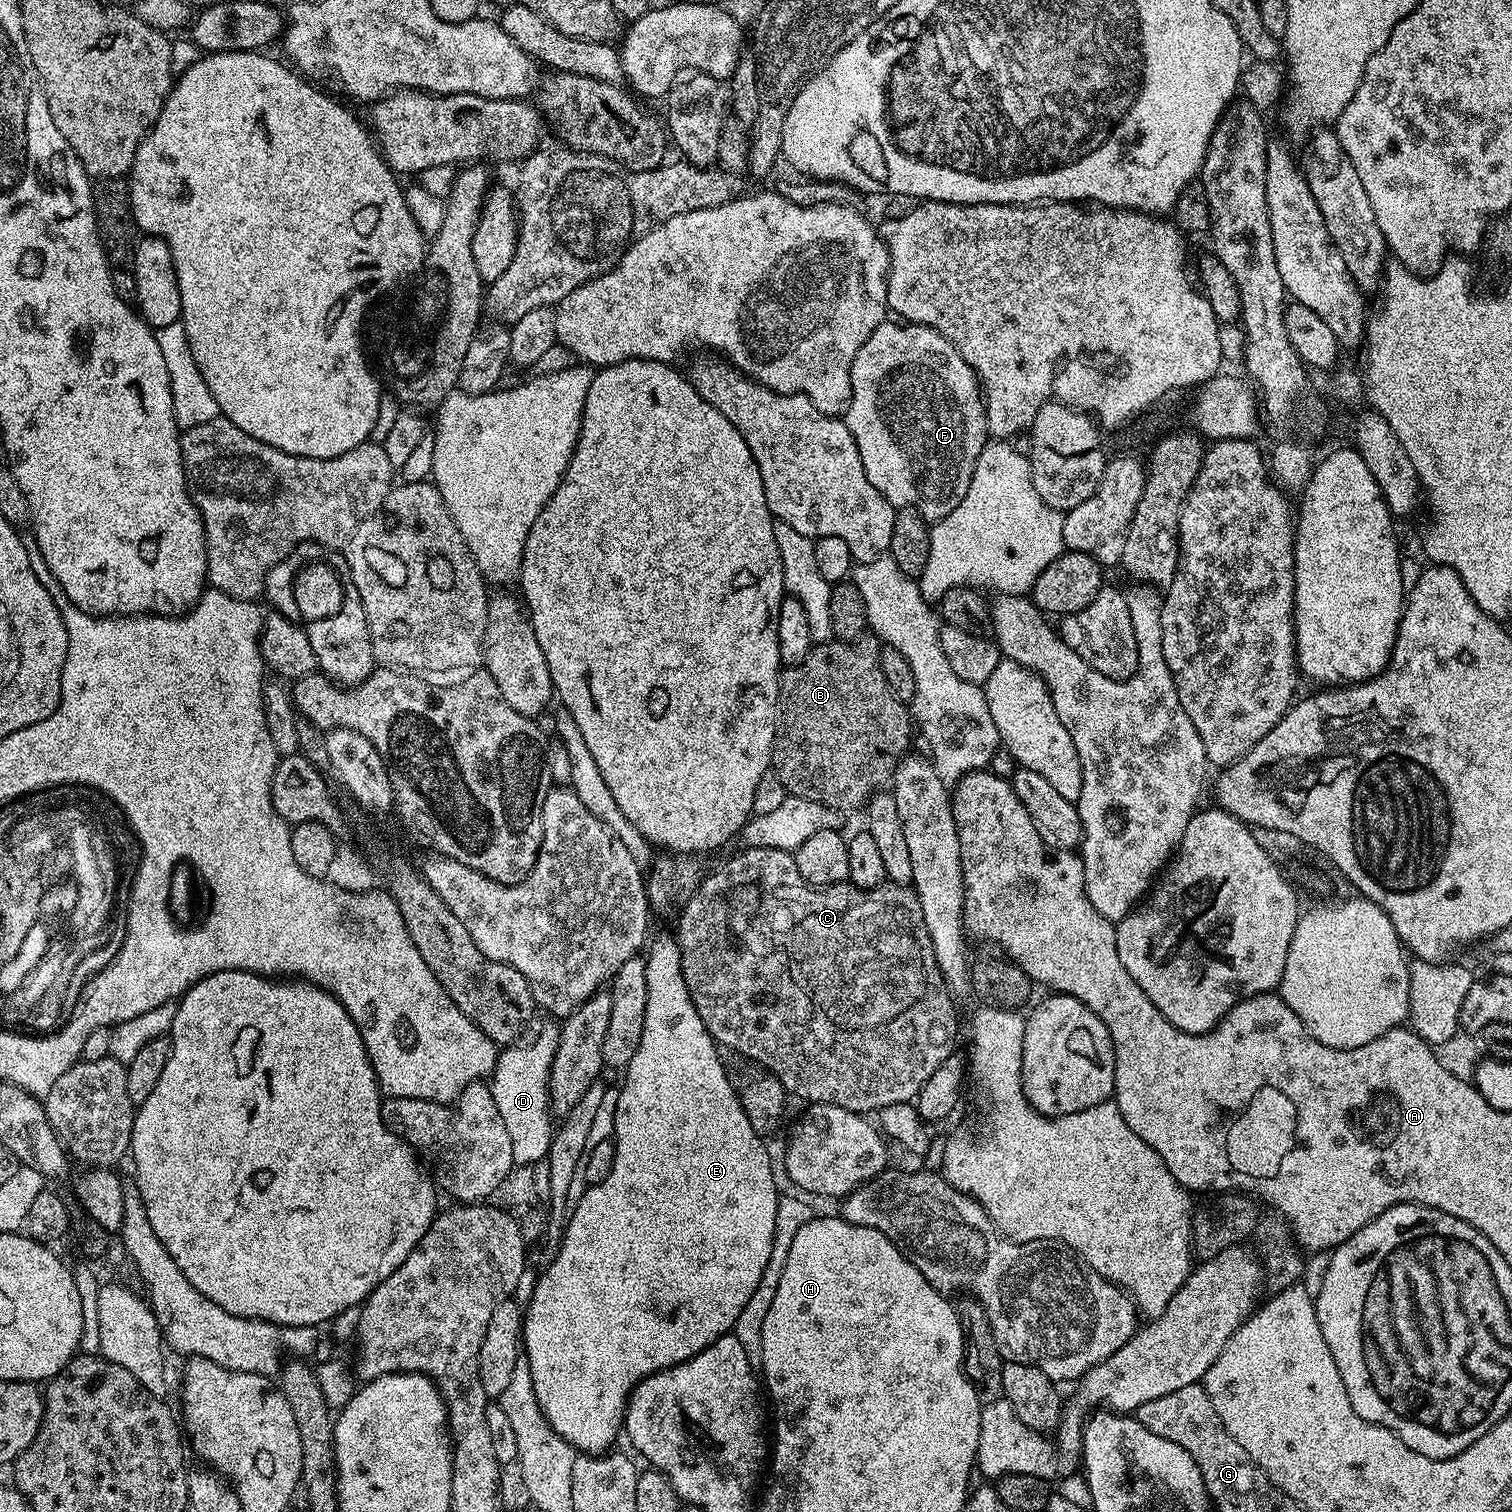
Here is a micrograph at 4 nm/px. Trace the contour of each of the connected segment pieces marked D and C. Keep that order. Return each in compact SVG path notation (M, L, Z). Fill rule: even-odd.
M548 1024L533 1044L521 1043L519 1046L505 1047L496 1057L490 1087L496 1098L498 1114L502 1114L502 1122L510 1134L510 1146L514 1150L516 1166L539 1165L551 1150L554 1116L550 1111L548 1079L559 1041L560 1028Z
M745 847L745 848L744 848L744 849L743 849L743 851L744 851L744 853L742 853L742 854L741 854L741 856L736 856L736 857L734 857L734 858L733 858L733 860L728 860L728 861L726 861L726 862L725 862L725 864L724 864L724 865L722 865L722 866L721 866L721 868L720 868L720 869L718 869L718 870L717 870L717 872L716 872L716 873L714 873L714 874L713 874L713 876L712 876L712 873L711 873L711 874L708 874L708 875L705 875L705 877L704 877L704 880L703 880L703 881L702 881L702 883L701 883L701 884L700 884L700 891L698 891L698 892L695 892L695 893L694 893L694 894L693 894L693 895L692 895L692 897L691 897L691 898L690 898L690 902L689 902L689 903L688 903L688 904L687 904L687 905L686 905L686 906L685 906L685 907L684 907L684 910L683 910L683 912L681 912L681 913L680 913L680 915L679 915L679 917L678 917L678 923L680 923L680 932L679 932L679 931L678 931L678 939L679 939L679 942L680 942L680 953L681 953L681 954L682 954L682 974L683 974L683 975L684 975L684 977L685 977L685 978L686 978L686 986L687 986L687 987L688 987L688 989L689 989L689 990L690 990L690 998L691 998L691 999L692 999L692 1001L693 1001L693 1002L694 1002L694 1006L695 1006L695 1007L696 1007L696 1009L697 1009L697 1010L698 1010L698 1014L699 1014L699 1015L700 1015L700 1017L701 1017L701 1018L702 1018L702 1022L703 1022L703 1023L704 1023L704 1025L705 1025L705 1026L706 1026L706 1030L707 1030L707 1031L708 1031L708 1033L710 1033L710 1035L712 1035L712 1038L713 1038L713 1040L715 1040L715 1041L716 1041L716 1043L717 1043L717 1045L720 1045L720 1046L725 1046L725 1045L724 1045L724 1044L729 1044L729 1046L730 1046L730 1047L732 1047L732 1048L737 1048L737 1050L738 1050L738 1051L740 1051L740 1052L741 1052L741 1054L742 1054L742 1055L744 1055L744 1056L749 1056L749 1058L750 1058L750 1059L752 1059L752 1060L757 1060L757 1062L758 1062L758 1063L760 1063L760 1064L765 1064L765 1066L766 1066L766 1067L768 1067L768 1068L766 1068L766 1069L768 1069L768 1070L771 1070L771 1071L772 1071L772 1072L773 1072L773 1073L774 1073L774 1075L775 1075L775 1077L776 1077L776 1078L777 1078L777 1079L779 1079L779 1080L780 1080L780 1082L781 1082L781 1084L783 1084L783 1085L784 1085L784 1090L785 1090L785 1093L788 1093L788 1094L792 1094L792 1092L797 1092L797 1094L798 1094L798 1095L800 1095L800 1096L801 1096L801 1098L802 1098L802 1099L804 1099L804 1100L806 1100L806 1101L805 1101L805 1102L817 1102L817 1101L820 1101L820 1102L822 1102L822 1103L830 1103L830 1104L837 1104L837 1105L838 1105L838 1106L840 1106L840 1107L846 1107L846 1108L849 1108L849 1109L850 1109L850 1111L854 1111L854 1112L859 1112L859 1113L861 1113L861 1114L871 1114L871 1113L870 1113L870 1112L872 1112L872 1111L873 1111L873 1113L875 1113L875 1112L876 1112L876 1111L877 1111L877 1108L878 1108L878 1104L879 1104L879 1107L880 1107L880 1108L884 1108L884 1107L886 1107L886 1106L890 1106L890 1105L891 1105L891 1104L892 1104L892 1103L906 1103L906 1102L912 1102L912 1101L915 1101L915 1100L916 1100L916 1099L917 1099L917 1096L918 1096L918 1095L919 1095L919 1093L920 1093L920 1091L921 1091L921 1090L922 1090L922 1088L923 1088L923 1084L924 1084L924 1083L926 1083L926 1082L927 1082L927 1080L928 1080L928 1079L930 1079L930 1078L931 1078L931 1075L932 1075L932 1074L934 1074L934 1072L935 1072L935 1071L936 1071L936 1070L938 1070L938 1069L939 1069L939 1068L940 1068L940 1067L941 1067L941 1066L943 1066L943 1064L944 1064L944 1063L946 1063L946 1061L947 1061L947 1058L948 1058L948 1056L951 1056L951 1055L952 1055L952 1054L953 1054L953 1052L954 1052L954 1047L952 1047L952 1043L954 1043L954 1042L955 1042L955 1040L956 1040L956 1012L955 1012L955 1010L954 1010L954 1009L952 1009L952 1000L951 1000L951 998L952 998L952 999L953 999L953 997L952 997L952 996L951 996L951 995L950 995L950 989L949 989L949 987L948 987L948 985L947 985L947 984L945 984L945 983L944 983L944 976L943 976L943 975L942 975L942 973L941 973L941 972L940 972L940 967L939 967L939 966L938 966L938 962L937 962L937 961L936 961L936 959L935 959L935 958L934 958L934 946L933 946L933 945L932 945L932 943L931 943L931 942L930 942L930 934L929 934L929 933L928 933L928 931L927 931L927 930L926 930L926 926L925 926L925 925L924 925L924 919L923 919L923 918L922 918L922 910L921 910L921 909L920 909L920 900L919 900L919 899L918 899L918 898L917 898L917 897L916 897L916 890L915 890L915 888L913 888L913 887L911 887L911 886L905 886L905 885L903 885L903 884L893 884L893 883L891 883L891 882L888 882L888 883L885 883L885 884L884 884L884 885L883 885L883 886L881 886L881 887L879 887L879 888L870 888L870 889L867 889L867 890L854 890L854 889L853 889L853 887L852 887L852 885L851 885L851 883L848 883L848 882L845 882L845 883L843 883L843 884L829 884L829 885L827 885L827 886L813 886L813 885L811 885L811 884L805 884L805 883L804 883L804 881L803 881L803 880L801 880L801 879L799 879L799 878L798 878L798 877L797 877L797 875L796 875L796 861L795 861L795 859L794 859L794 856L793 856L793 853L791 853L791 852L784 852L784 851L783 851L783 850L782 850L782 849L780 849L780 848L749 848L749 847ZM836 1075L840 1075L840 1076L852 1076L852 1080L832 1080L832 1079L834 1079L834 1078L835 1078L835 1076L836 1076ZM872 1076L880 1076L880 1101L879 1101L879 1102L878 1102L878 1104L875 1104L875 1102L874 1102L874 1101L872 1101L872 1100L868 1100L868 1099L870 1099L870 1098L871 1098L871 1096L872 1096L872 1088L871 1088L871 1084L872 1084Z

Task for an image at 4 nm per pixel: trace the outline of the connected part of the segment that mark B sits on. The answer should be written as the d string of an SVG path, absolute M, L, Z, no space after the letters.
M861 638L855 642L833 639L827 644L816 644L811 654L802 663L793 668L784 668L780 673L779 707L782 709L782 731L772 750L771 767L774 772L776 768L776 776L780 779L781 786L785 788L783 790L785 793L800 796L803 800L825 804L827 808L839 810L841 813L848 812L851 808L863 809L875 792L887 789L891 785L892 775L909 751L908 743L912 740L912 732L914 736L914 720L905 701L898 699L886 682L886 674L880 665L881 645L875 639L872 639L873 641L868 639Z

